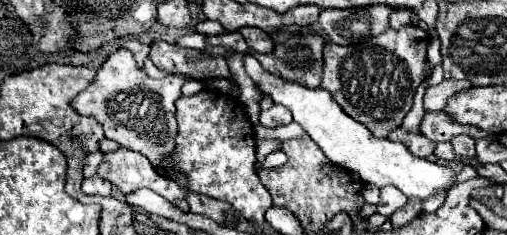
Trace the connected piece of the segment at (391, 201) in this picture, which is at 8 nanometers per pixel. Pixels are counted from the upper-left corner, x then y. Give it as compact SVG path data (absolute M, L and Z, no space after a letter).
M384 187L382 189L382 199L378 203L378 213L382 215L392 215L396 209L404 207L408 203L408 199L396 189L396 187Z

